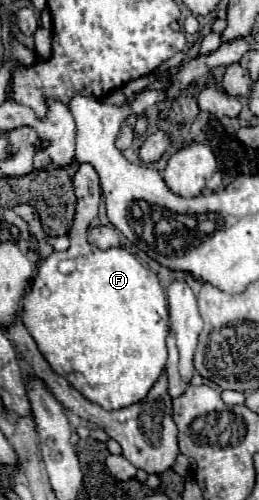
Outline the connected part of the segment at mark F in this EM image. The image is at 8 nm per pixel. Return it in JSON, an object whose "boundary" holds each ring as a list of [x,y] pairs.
{"boundary":[[[81,164],[75,178],[73,178],[73,186],[75,186],[75,196],[77,196],[77,208],[75,208],[75,220],[73,220],[73,226],[69,230],[69,240],[71,240],[71,246],[69,250],[65,252],[53,252],[39,268],[39,274],[35,276],[35,280],[31,282],[31,286],[27,288],[25,296],[23,296],[23,322],[29,330],[29,334],[33,336],[33,340],[37,342],[37,348],[41,350],[41,354],[45,356],[45,360],[49,362],[49,366],[61,374],[63,378],[69,380],[71,386],[75,386],[87,400],[99,404],[101,408],[105,410],[119,410],[119,408],[125,408],[125,406],[131,406],[139,400],[143,400],[147,396],[147,392],[151,390],[151,386],[159,380],[159,376],[163,374],[165,370],[165,364],[167,364],[167,346],[165,346],[165,340],[169,336],[169,312],[167,312],[167,296],[165,296],[165,288],[161,286],[157,274],[141,264],[129,250],[125,248],[109,248],[109,250],[99,250],[99,248],[93,248],[89,246],[87,242],[87,230],[83,228],[89,228],[89,222],[91,218],[97,216],[97,206],[99,206],[99,200],[101,200],[101,186],[99,186],[99,176],[95,172],[95,168],[91,164]]]}

